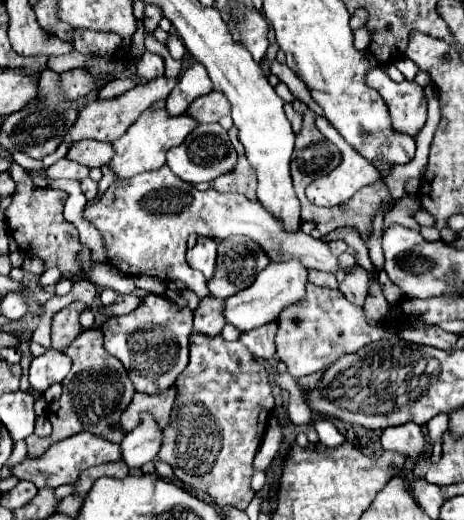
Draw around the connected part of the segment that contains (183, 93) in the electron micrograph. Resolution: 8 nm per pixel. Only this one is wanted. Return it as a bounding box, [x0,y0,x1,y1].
[167,63,213,115]

